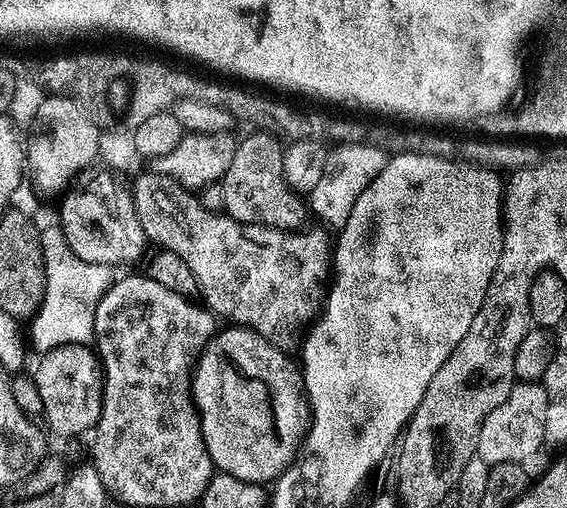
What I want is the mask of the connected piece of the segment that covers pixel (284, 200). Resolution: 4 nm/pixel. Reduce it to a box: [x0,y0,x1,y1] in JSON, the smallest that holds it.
[219,132,307,230]

